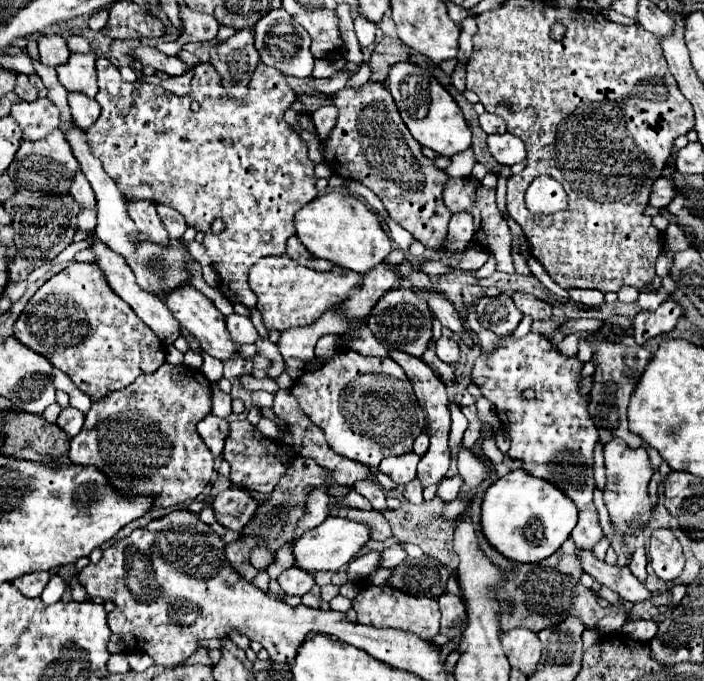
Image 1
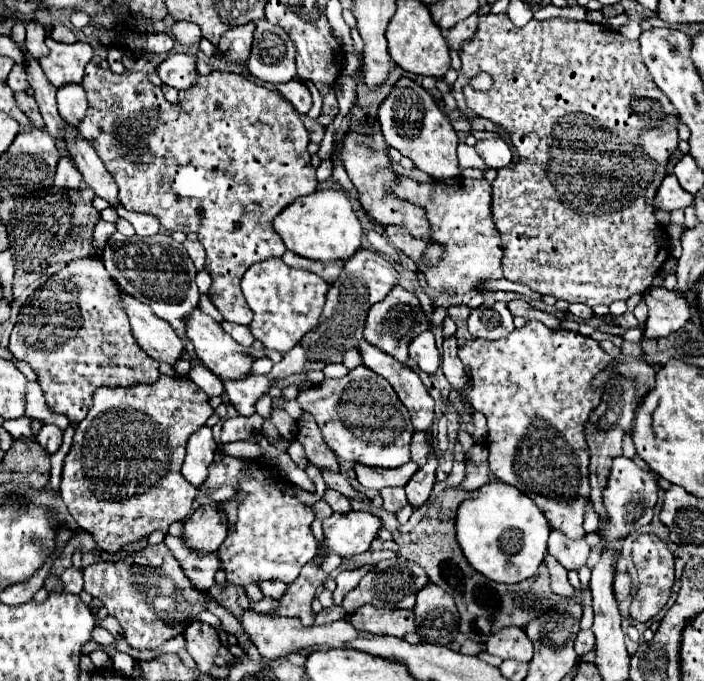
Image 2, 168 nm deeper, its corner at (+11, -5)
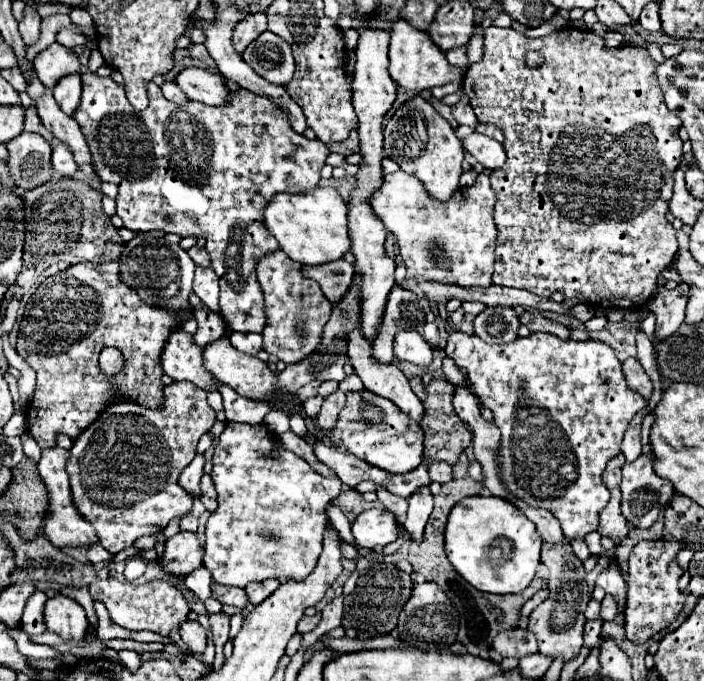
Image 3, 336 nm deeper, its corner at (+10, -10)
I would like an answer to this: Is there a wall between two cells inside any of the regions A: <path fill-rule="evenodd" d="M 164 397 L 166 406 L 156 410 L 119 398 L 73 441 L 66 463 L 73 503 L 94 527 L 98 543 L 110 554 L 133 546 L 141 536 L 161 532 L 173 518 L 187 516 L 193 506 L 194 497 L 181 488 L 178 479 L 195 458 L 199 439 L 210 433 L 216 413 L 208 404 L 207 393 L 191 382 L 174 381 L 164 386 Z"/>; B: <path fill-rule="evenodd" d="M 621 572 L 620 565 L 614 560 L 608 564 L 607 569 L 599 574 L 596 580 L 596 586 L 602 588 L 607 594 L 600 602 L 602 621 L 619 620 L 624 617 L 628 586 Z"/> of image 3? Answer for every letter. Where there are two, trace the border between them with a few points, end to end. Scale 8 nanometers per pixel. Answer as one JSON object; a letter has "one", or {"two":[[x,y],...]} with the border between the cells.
{"A":"one","B":{"two":[[607,594],[609,593],[615,600],[618,608],[617,616],[619,618]]}}

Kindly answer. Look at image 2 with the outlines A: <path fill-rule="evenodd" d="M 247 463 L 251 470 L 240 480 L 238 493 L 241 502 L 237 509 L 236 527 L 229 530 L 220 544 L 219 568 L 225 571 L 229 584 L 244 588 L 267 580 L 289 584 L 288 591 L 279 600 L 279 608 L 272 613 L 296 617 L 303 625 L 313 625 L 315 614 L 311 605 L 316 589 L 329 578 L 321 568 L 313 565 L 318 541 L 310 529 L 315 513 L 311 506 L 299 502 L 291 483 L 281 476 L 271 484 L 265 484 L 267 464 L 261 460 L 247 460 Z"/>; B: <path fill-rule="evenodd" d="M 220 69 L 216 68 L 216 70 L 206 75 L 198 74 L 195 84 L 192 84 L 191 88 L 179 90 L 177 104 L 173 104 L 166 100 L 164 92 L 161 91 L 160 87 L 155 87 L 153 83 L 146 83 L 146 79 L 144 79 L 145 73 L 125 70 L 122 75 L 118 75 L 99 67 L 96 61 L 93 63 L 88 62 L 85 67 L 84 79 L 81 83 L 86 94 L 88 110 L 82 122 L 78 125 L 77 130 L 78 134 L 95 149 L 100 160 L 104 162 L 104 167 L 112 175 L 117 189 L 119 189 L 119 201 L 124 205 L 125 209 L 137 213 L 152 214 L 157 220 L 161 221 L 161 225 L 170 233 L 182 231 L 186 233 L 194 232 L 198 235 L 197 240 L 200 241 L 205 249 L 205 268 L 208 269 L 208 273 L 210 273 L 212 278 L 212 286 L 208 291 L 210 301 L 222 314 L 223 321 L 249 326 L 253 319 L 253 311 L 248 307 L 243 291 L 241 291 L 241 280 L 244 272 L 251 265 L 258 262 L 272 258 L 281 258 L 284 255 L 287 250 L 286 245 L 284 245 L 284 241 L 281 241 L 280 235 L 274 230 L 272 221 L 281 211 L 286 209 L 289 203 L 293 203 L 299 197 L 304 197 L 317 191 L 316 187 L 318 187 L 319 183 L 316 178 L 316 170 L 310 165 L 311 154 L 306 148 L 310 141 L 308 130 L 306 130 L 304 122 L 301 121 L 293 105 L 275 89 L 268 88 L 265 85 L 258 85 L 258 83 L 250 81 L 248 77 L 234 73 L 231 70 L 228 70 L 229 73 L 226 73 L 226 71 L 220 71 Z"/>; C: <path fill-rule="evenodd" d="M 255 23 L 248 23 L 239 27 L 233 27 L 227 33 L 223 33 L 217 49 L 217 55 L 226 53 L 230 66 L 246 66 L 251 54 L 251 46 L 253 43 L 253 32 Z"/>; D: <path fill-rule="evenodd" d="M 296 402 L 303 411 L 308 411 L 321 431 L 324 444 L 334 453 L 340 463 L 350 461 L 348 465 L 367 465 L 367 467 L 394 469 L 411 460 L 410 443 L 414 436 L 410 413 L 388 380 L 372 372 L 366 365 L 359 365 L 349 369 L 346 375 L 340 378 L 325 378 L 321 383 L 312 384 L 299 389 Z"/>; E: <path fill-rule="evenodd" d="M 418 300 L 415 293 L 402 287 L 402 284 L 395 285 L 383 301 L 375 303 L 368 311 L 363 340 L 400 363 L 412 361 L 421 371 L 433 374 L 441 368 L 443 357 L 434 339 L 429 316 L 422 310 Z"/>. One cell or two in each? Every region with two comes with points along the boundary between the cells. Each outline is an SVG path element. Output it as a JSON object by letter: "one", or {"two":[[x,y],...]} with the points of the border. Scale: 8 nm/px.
{"A":{"two":[[312,562],[309,561],[300,570],[298,576],[289,584]]},"B":"one","C":"one","D":"one","E":{"two":[[430,330],[426,329],[420,332],[408,344],[408,357],[410,360]]}}

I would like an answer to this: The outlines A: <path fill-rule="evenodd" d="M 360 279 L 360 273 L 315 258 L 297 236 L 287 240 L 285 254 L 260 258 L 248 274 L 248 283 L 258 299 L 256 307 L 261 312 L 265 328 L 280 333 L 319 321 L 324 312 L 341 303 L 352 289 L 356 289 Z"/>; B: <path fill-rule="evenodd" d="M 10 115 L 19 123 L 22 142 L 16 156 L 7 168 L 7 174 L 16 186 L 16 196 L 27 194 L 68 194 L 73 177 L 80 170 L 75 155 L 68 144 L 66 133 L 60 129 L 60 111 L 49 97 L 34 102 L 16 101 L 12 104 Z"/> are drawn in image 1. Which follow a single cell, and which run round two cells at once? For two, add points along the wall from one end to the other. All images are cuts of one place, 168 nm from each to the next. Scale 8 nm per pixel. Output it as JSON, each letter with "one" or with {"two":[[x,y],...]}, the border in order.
{"A":{"two":[[285,253],[295,261],[318,270],[327,270],[334,265]]},"B":{"two":[[59,129],[54,129],[36,140],[22,139]]}}

